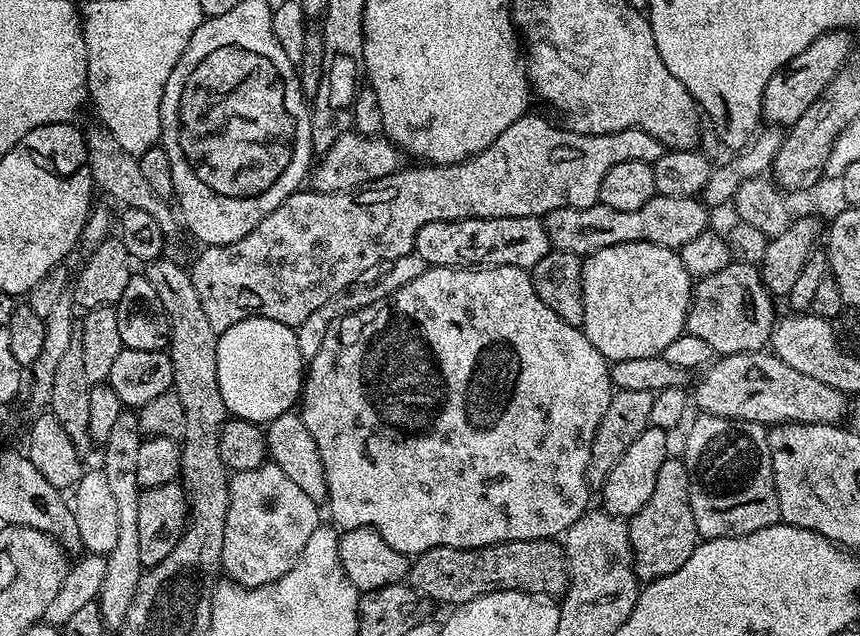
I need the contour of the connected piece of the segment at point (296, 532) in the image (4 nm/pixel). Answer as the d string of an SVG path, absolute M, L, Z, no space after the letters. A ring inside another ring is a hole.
M265 462L254 470L235 473L228 482L228 509L220 559L223 575L244 588L257 588L282 578L282 574L298 562L298 554L302 554L302 546L306 546L310 534L321 527L320 512L316 503L274 463Z

